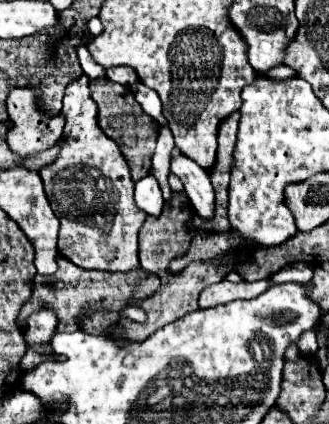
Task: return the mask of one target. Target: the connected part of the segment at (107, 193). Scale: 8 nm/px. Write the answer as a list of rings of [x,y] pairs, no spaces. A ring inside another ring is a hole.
[[[82,75],[74,79],[64,93],[66,127],[64,145],[58,159],[40,171],[44,191],[52,205],[52,211],[60,219],[58,251],[82,269],[104,269],[104,271],[130,271],[138,265],[138,231],[146,219],[146,213],[134,203],[134,181],[128,171],[128,163],[122,157],[118,145],[108,139],[96,121],[96,103],[90,95],[88,77]]]

